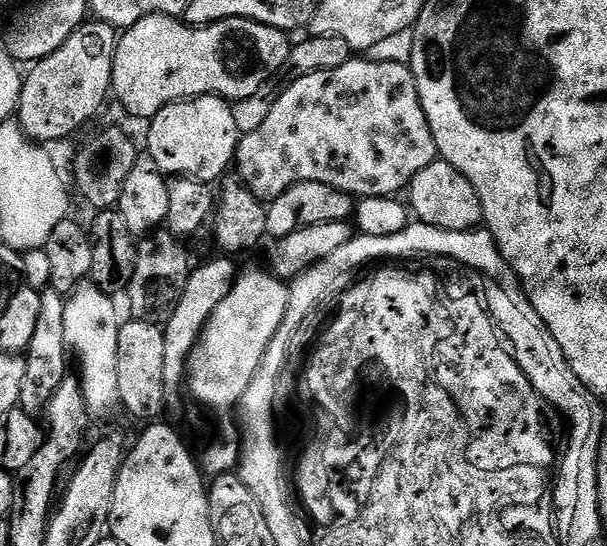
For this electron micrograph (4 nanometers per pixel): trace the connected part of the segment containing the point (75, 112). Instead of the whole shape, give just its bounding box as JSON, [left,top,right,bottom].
[17,21,116,145]

